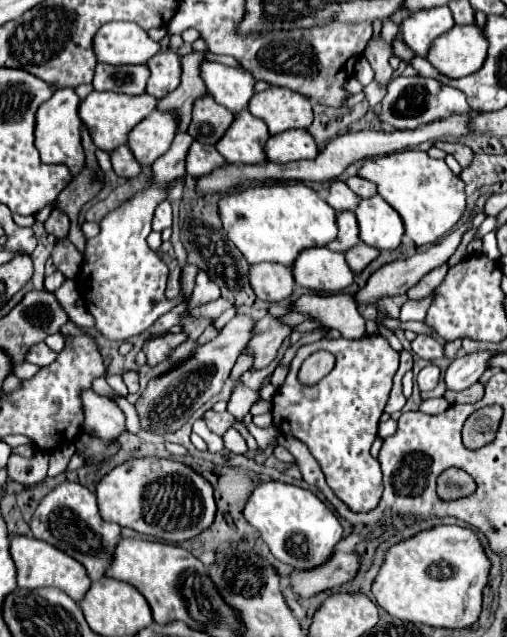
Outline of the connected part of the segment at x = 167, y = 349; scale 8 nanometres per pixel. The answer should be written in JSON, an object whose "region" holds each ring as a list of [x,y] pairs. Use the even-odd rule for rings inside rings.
{"region":[[[181,331],[177,335],[165,335],[152,339],[153,341],[145,342],[143,345],[143,352],[149,359],[149,365],[155,367],[157,363],[169,359],[171,351],[175,351],[181,343],[187,341],[187,333]]]}

